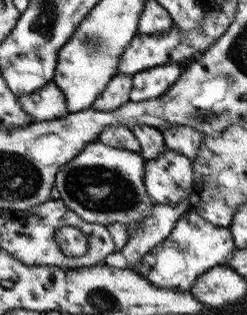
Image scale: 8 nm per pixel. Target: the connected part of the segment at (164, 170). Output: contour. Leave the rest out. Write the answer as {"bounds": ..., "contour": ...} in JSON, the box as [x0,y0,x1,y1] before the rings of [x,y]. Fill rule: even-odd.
{"bounds":[143,149,192,204],"contour":[[[163,149],[155,158],[144,159],[143,167],[143,186],[148,197],[155,203],[159,204],[179,204],[183,199],[188,200],[192,187],[192,161],[186,156],[181,156],[181,153],[173,152],[169,149]]]}

